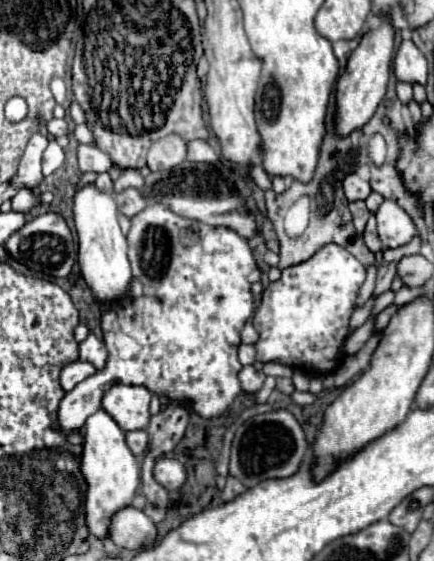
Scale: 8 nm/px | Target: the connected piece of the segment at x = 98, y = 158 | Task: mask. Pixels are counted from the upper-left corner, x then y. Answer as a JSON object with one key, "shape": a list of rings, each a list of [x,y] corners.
{"shape":[[[79,144],[77,146],[77,158],[79,158],[79,170],[85,174],[85,172],[97,172],[97,174],[103,174],[103,172],[109,172],[111,170],[111,158],[103,152],[99,152],[99,148],[95,146],[85,146],[85,144]]]}

